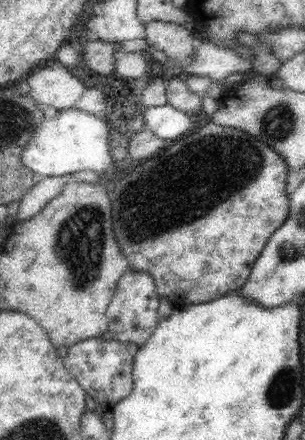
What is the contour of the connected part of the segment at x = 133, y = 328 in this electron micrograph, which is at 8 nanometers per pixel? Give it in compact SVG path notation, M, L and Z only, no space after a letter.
M129 270L121 276L106 310L108 330L112 338L121 343L133 343L141 348L157 326L157 307L160 297L156 295L155 285L149 273Z

